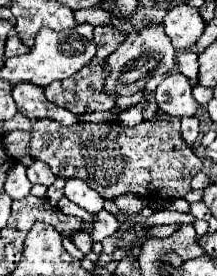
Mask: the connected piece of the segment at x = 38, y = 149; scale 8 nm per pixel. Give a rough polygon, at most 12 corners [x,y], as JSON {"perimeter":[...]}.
{"perimeter":[[179,119],[63,127],[29,153],[103,199],[185,197],[201,159]]}

